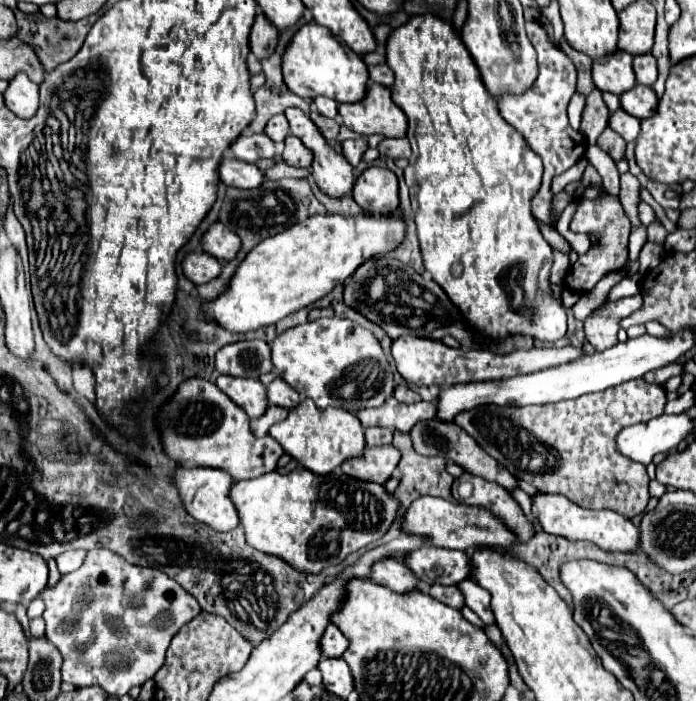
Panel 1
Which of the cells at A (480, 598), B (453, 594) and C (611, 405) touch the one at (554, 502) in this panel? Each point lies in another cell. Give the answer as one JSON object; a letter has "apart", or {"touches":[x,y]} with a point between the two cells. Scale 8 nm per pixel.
{"A":"apart","B":"apart","C":{"touches":[583,507]}}

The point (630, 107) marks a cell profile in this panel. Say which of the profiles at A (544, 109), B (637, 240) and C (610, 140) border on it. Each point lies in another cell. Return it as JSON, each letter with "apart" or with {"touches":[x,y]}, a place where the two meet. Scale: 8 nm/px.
{"A":"apart","B":"apart","C":"apart"}

